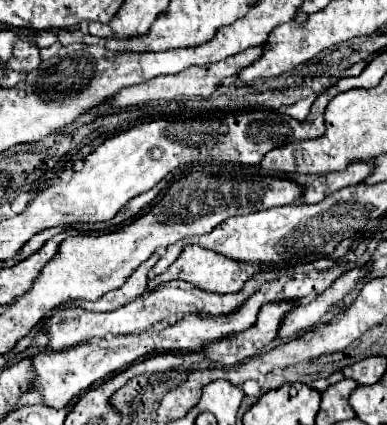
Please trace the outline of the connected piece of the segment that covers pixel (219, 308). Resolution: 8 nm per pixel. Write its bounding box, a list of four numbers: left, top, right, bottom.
[43,272,271,350]

